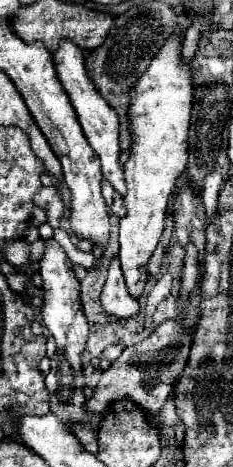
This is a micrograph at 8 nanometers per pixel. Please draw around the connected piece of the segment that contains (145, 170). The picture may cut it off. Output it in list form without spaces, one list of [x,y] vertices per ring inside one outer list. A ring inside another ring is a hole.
[[[169,38],[165,46],[153,56],[149,70],[141,76],[131,92],[131,132],[133,146],[131,158],[125,168],[125,210],[127,214],[119,220],[119,262],[125,284],[131,296],[141,298],[143,286],[149,276],[147,264],[157,248],[165,228],[165,208],[175,190],[177,178],[187,166],[187,132],[193,108],[193,78],[191,66],[181,62],[181,40]]]

